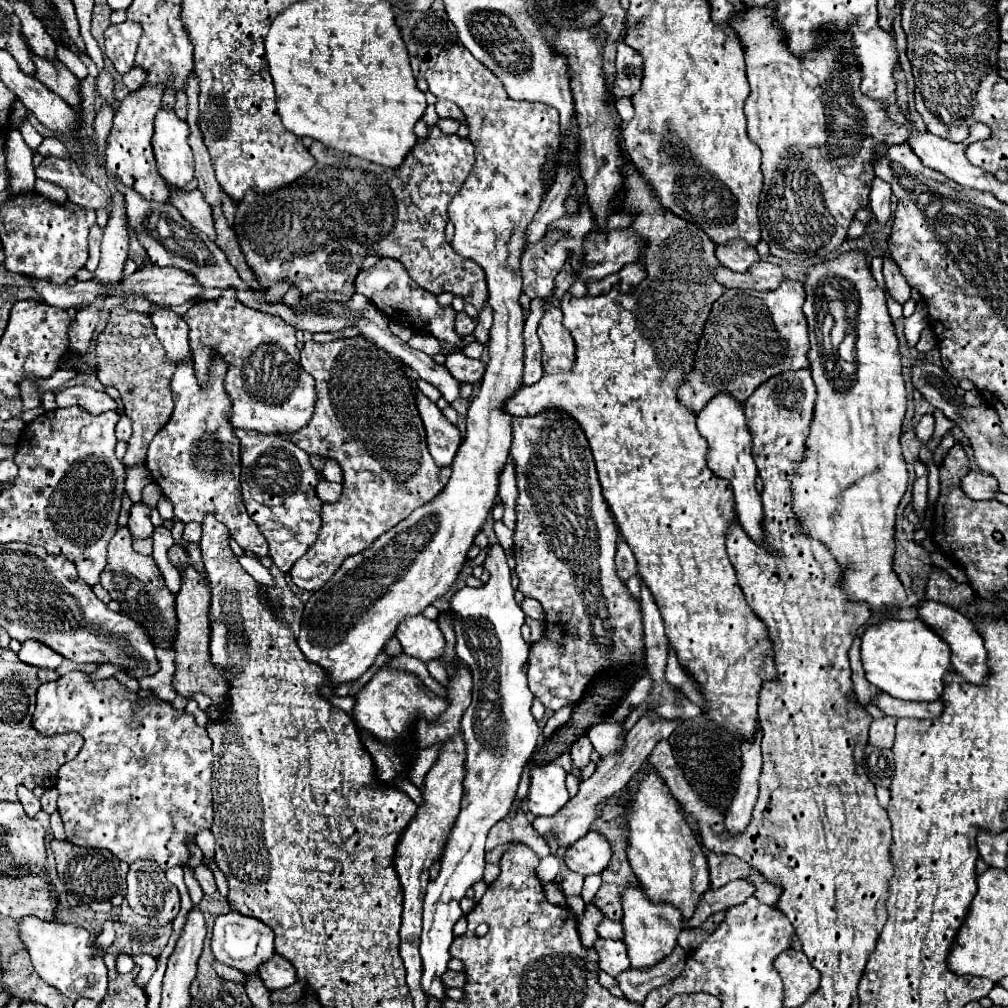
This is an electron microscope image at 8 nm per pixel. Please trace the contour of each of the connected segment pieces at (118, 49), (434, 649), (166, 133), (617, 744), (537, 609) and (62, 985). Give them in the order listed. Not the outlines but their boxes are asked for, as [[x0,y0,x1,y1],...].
[[104,19,142,75],[396,615,444,661],[152,109,194,187],[588,719,624,757],[520,597,546,621],[18,917,106,1003]]

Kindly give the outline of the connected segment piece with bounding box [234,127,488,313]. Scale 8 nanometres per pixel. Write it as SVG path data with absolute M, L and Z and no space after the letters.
M438 127L428 129L428 139L418 139L402 167L392 169L390 173L386 173L380 165L368 163L366 159L328 149L320 141L314 141L310 145L310 153L316 159L316 165L306 175L272 193L258 193L250 189L244 199L236 203L234 233L258 283L268 287L272 283L286 281L288 285L300 289L300 295L308 299L312 311L318 313L322 311L320 307L324 301L350 301L350 297L356 293L354 279L366 255L394 257L406 267L414 281L432 295L452 293L480 311L488 299L484 271L478 263L460 259L460 255L456 255L450 243L444 239L444 227L448 223L446 209L472 171L474 147L470 141L464 141L458 135L444 135Z

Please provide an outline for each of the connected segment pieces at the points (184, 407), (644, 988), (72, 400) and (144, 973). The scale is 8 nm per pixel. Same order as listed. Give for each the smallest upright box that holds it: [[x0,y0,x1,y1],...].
[[146,357,268,557],[616,945,686,1003],[56,385,116,415],[132,953,156,987]]

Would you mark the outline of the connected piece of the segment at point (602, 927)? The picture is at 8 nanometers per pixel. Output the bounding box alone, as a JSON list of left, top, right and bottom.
[596,919,624,939]

